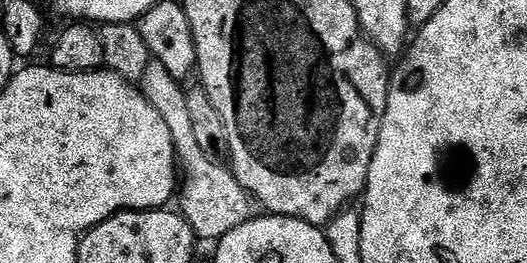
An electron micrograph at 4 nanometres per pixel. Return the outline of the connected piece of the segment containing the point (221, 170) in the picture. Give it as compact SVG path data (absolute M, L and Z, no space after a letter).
M150 60L139 81L139 89L151 104L151 108L155 108L155 112L159 112L159 116L163 116L163 124L167 124L168 130L171 131L171 140L177 153L181 177L179 212L187 220L187 224L191 224L198 239L219 240L223 236L227 236L227 232L231 232L231 228L239 228L239 224L249 221L251 195L243 188L243 184L239 184L239 180L228 165L207 156L195 140L185 99L186 87L177 83L175 78L167 72L167 68L163 68L163 64Z

